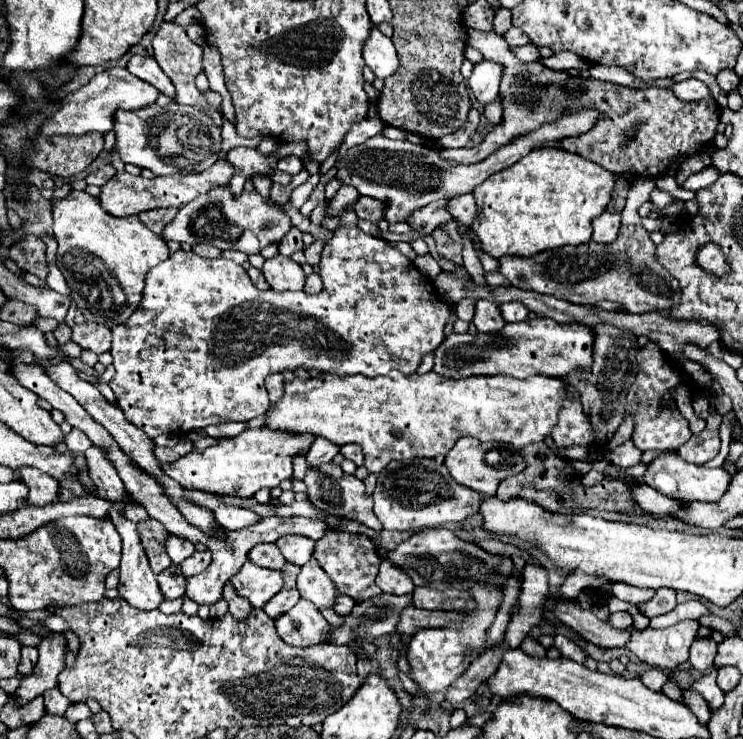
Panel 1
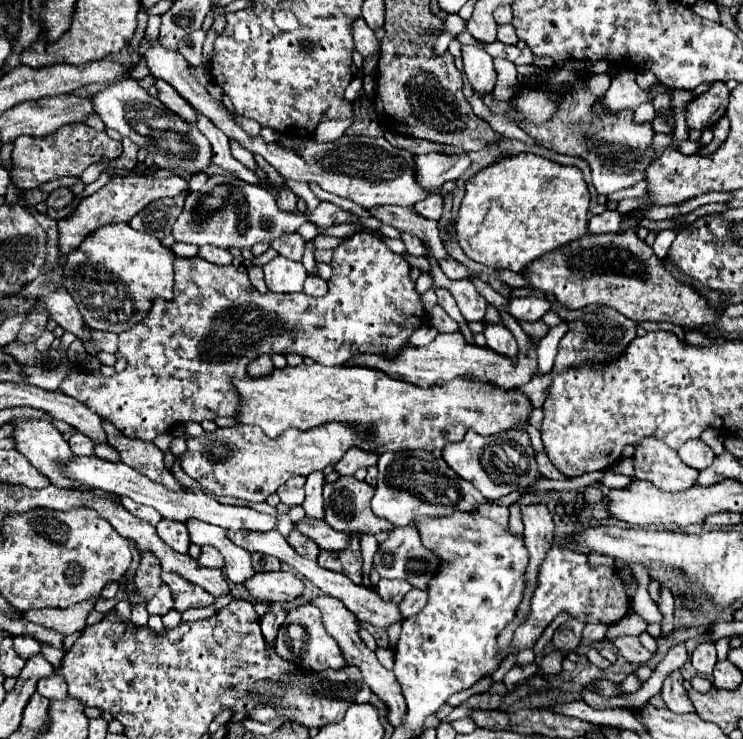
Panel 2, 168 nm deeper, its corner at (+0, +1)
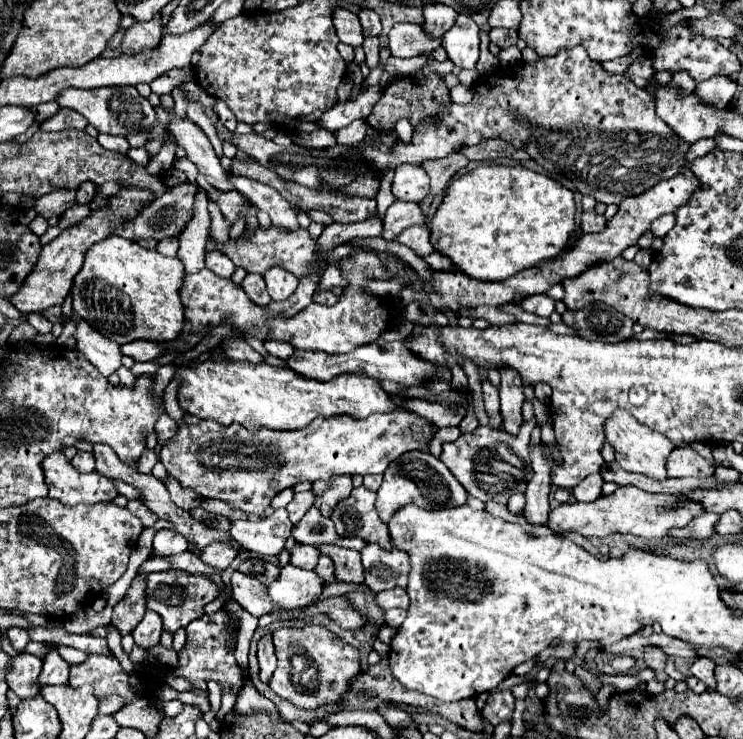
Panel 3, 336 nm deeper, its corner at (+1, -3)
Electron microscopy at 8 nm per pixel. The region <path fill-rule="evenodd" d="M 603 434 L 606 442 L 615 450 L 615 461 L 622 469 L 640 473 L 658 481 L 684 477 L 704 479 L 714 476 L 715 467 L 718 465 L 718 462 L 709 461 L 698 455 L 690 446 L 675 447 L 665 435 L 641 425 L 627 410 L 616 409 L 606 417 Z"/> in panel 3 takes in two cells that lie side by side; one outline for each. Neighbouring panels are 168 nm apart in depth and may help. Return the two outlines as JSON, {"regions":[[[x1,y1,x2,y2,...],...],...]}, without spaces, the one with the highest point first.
{"regions":[[[616,409,609,417,606,417,603,434,606,442,615,450,615,461,622,469,640,473,658,479,658,481,668,479,666,477,665,462,667,462,667,457,669,457,671,451,675,449,675,445,665,435,641,425,636,417,623,409]],[[690,446,675,447,665,462,666,477,704,479,714,476,717,465,718,462,709,461,698,455]]]}

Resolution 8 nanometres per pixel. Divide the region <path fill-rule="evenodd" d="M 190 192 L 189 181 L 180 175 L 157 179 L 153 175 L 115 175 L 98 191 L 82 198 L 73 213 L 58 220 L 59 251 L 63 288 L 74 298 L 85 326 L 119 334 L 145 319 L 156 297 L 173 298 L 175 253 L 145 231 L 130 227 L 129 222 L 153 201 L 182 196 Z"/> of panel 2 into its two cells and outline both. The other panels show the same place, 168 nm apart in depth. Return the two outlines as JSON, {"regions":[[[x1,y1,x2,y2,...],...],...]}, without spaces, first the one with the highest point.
{"regions":[[[144,174,113,176,98,191,82,198,73,213,65,219,58,220,59,251,61,251,59,264,62,265,66,261,66,255,80,245,87,233,94,232,104,225,130,222,153,201,182,196,188,192,190,192,189,181,180,175,170,175,163,179]],[[129,222,104,225,87,233,80,245,66,255,66,261,60,268,63,288,74,298,85,326,119,334,145,319,154,298,173,298,174,258,175,253,171,248,165,247,160,240,145,231,130,227]]]}

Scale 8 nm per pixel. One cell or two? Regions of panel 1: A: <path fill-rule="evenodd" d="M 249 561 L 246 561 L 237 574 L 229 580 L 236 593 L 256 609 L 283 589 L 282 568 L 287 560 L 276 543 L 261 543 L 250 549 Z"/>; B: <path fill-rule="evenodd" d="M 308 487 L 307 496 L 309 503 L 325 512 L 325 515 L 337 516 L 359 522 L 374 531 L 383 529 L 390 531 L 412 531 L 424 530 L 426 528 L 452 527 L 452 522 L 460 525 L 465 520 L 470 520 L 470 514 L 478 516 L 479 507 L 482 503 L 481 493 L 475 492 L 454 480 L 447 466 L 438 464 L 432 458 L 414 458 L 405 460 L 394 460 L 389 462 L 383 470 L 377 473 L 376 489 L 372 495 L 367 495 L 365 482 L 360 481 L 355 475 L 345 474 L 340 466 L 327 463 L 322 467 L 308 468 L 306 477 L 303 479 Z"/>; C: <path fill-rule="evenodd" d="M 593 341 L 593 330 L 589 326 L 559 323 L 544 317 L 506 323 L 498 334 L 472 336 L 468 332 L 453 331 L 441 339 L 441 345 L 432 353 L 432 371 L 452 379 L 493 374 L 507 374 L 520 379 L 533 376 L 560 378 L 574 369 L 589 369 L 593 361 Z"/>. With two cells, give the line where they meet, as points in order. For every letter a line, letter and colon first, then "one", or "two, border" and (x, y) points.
A: two, border (248, 561), (252, 561), (262, 567), (281, 571)
B: two, border (372, 495), (372, 510), (383, 528)
C: one

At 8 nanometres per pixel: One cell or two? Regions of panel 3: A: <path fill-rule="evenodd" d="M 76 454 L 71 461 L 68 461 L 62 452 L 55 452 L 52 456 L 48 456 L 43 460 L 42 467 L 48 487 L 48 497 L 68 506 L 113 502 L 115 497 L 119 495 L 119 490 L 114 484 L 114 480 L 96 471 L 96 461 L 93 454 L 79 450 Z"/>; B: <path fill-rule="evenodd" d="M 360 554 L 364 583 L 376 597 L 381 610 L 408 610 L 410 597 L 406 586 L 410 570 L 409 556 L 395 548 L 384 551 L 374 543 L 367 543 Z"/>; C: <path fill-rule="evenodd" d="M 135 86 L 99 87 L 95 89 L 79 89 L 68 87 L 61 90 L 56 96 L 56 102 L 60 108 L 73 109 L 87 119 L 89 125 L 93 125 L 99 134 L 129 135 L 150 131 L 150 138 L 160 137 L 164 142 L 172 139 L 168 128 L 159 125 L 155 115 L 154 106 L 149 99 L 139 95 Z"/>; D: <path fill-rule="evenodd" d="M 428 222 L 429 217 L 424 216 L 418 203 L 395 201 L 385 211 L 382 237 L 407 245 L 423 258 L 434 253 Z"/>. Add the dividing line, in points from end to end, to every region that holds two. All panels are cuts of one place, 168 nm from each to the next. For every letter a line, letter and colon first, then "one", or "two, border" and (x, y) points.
A: two, border (70, 461), (70, 464), (79, 472), (95, 470)
B: two, border (405, 588), (397, 586), (374, 594)
C: one
D: two, border (427, 224), (412, 224), (397, 239)

